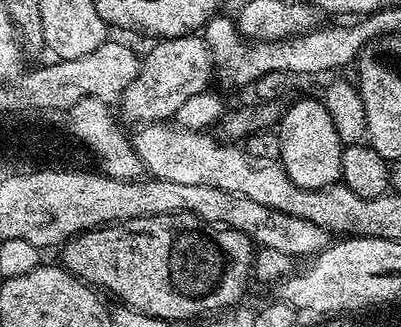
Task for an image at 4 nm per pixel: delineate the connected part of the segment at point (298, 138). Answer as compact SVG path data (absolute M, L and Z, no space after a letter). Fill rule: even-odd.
M318 96L303 97L295 101L283 113L277 132L281 139L279 161L284 171L297 183L297 187L306 189L324 189L336 184L341 178L341 155L344 145L333 128L333 119L325 111Z

